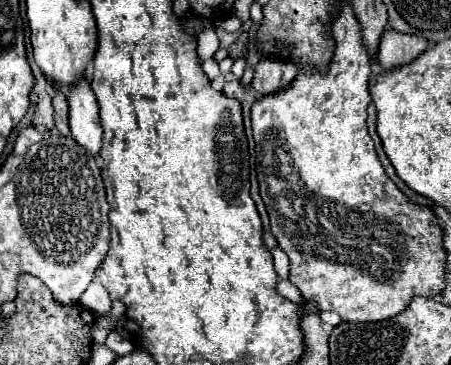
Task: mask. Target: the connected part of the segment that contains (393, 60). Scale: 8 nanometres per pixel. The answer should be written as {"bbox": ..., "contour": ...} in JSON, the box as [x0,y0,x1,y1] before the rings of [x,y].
{"bbox":[378,28,428,70],"contour":[[[388,28],[380,40],[378,62],[384,70],[394,70],[398,66],[406,66],[414,62],[426,48],[428,48],[428,42],[424,38],[400,34]]]}

